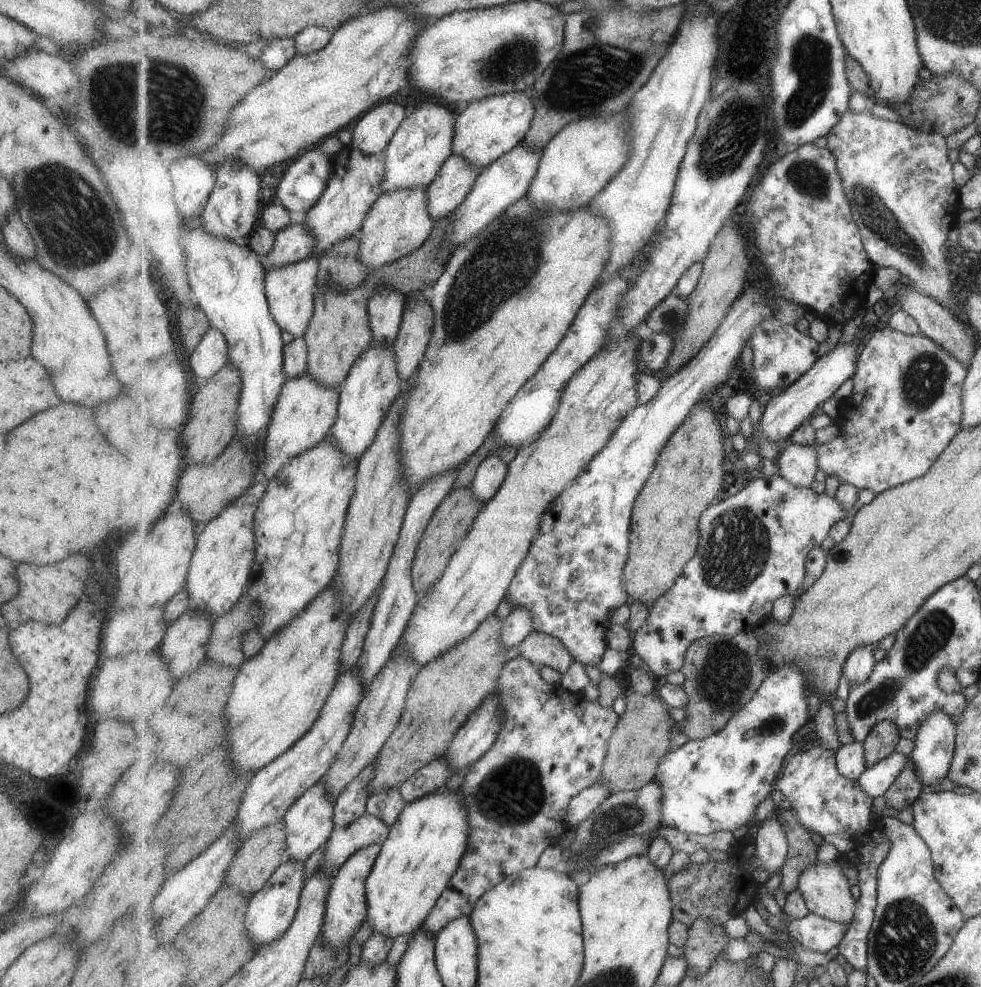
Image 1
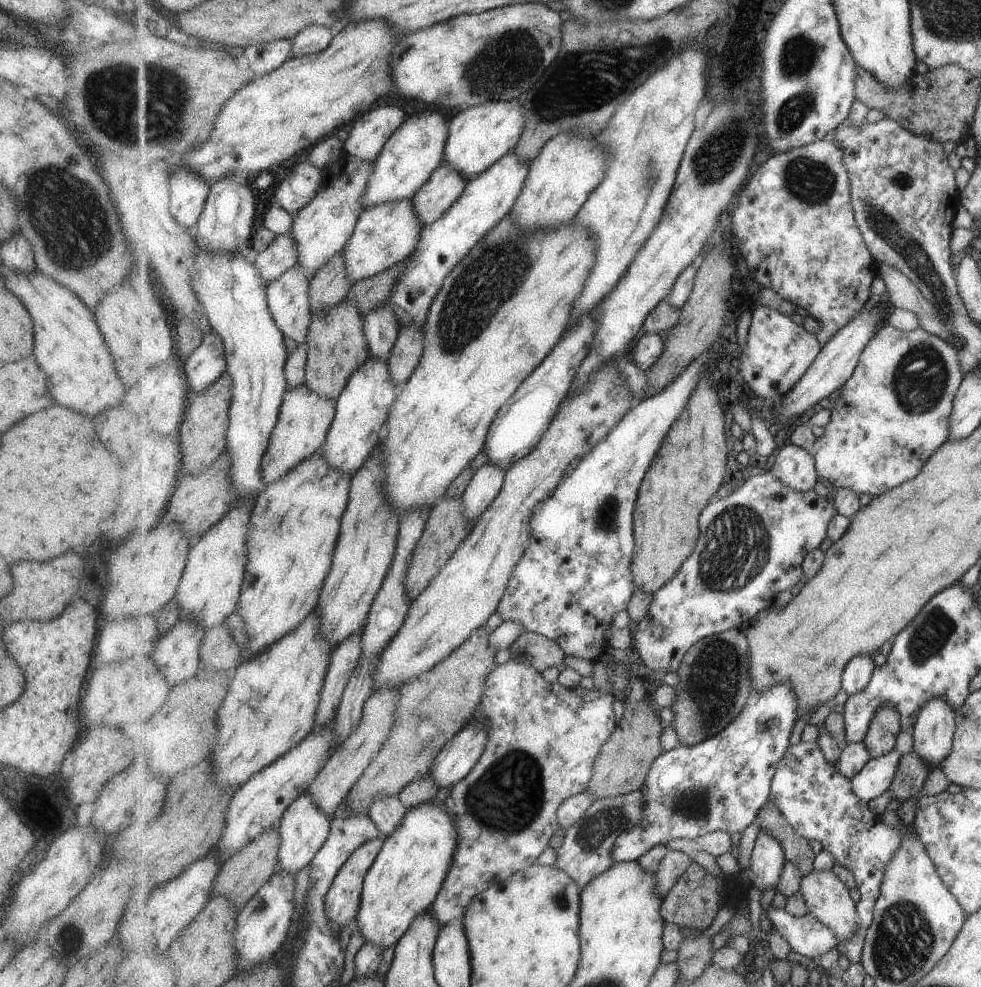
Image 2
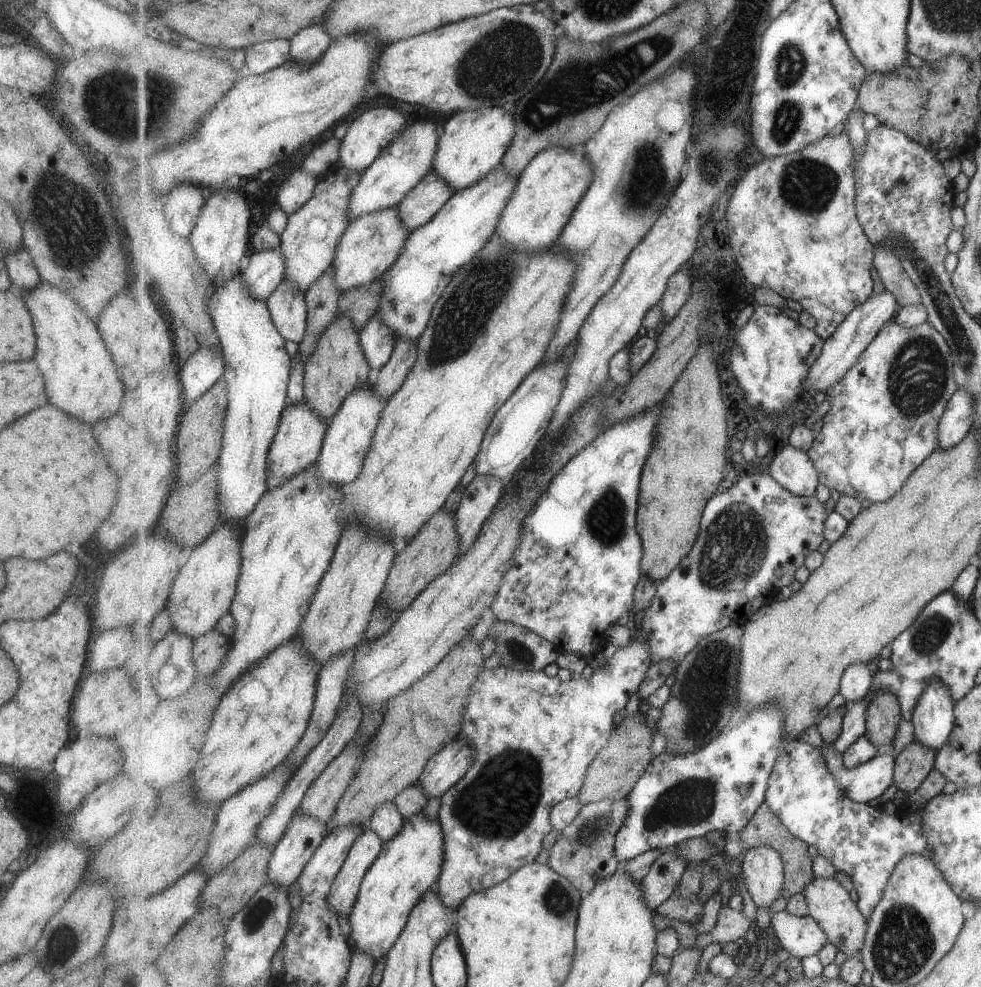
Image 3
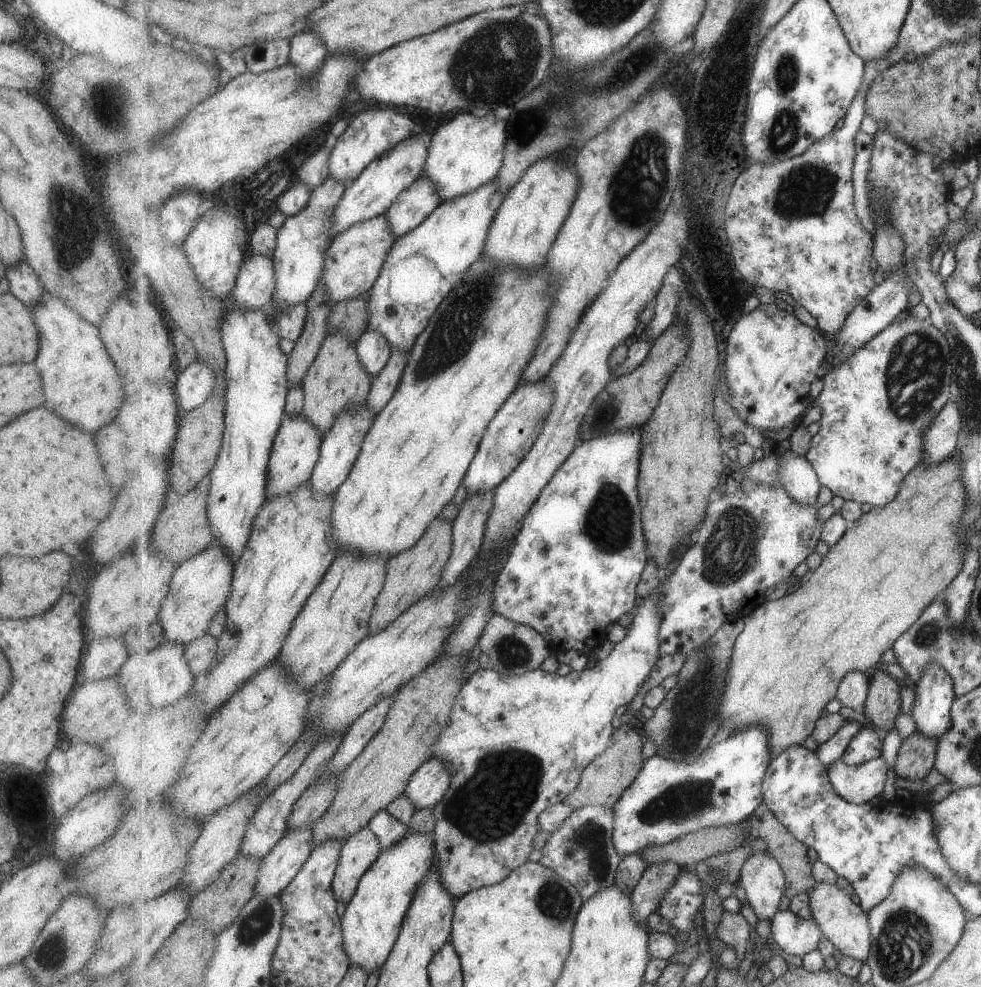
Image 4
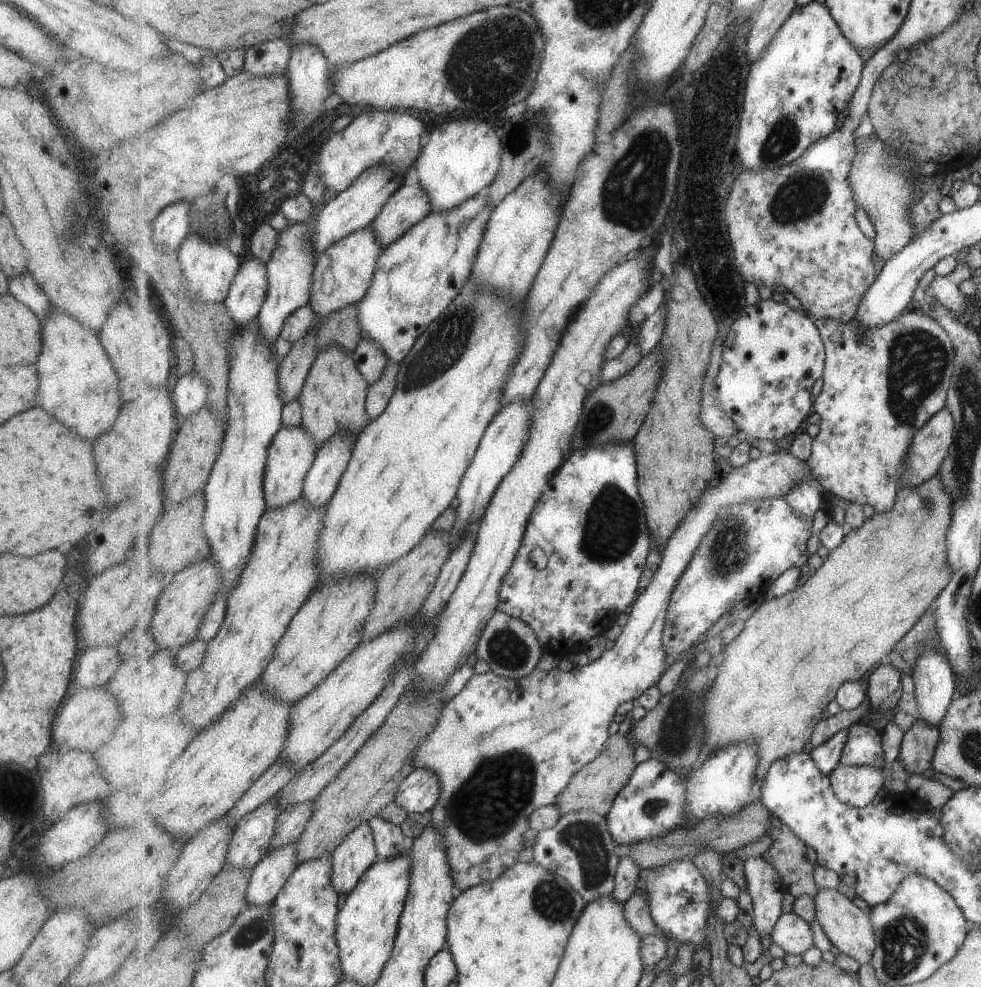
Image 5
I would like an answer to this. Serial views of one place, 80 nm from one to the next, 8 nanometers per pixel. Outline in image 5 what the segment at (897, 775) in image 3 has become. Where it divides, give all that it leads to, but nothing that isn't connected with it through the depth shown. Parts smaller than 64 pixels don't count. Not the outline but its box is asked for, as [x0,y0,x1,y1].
[898,718,940,775]

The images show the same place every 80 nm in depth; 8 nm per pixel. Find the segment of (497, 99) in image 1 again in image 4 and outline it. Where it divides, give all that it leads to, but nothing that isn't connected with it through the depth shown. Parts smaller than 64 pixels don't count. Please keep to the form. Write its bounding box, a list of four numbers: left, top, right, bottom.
[422,111,508,202]

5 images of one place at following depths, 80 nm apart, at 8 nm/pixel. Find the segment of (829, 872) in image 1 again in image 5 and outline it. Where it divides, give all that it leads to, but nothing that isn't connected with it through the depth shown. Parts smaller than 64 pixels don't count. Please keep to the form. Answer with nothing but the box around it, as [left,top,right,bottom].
[814,889,878,965]

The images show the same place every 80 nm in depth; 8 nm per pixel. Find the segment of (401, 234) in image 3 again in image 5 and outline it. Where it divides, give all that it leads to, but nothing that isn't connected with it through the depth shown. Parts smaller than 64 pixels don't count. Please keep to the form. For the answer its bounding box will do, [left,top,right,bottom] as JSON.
[309,224,385,317]

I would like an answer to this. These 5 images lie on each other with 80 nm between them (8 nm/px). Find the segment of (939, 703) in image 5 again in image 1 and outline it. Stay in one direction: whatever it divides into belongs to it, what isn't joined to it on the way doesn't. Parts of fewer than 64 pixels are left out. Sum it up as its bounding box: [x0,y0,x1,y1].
[909,710,956,792]

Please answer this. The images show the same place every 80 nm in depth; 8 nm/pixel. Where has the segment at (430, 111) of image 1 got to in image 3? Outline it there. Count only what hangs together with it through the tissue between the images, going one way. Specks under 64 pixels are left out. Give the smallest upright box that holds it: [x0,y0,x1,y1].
[347,120,439,223]

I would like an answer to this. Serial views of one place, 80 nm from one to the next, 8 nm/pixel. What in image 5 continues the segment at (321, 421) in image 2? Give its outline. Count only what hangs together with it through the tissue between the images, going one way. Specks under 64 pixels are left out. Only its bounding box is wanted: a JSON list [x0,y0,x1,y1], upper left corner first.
[264,424,318,509]

